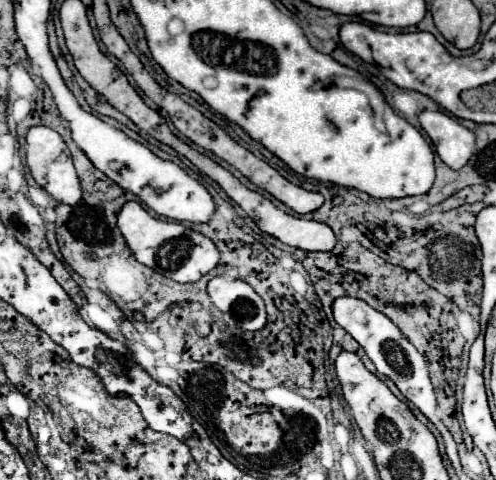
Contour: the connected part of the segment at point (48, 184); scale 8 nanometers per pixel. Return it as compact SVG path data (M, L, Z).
M38 125L38 127L30 127L26 133L26 165L34 177L34 181L46 189L56 201L66 203L66 205L76 205L82 197L80 191L80 181L76 175L76 169L72 165L72 157L68 153L68 147L64 143L64 139L50 127Z

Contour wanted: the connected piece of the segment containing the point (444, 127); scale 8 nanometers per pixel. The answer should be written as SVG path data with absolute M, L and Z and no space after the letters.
M422 111L420 125L432 139L438 157L450 169L462 169L474 153L474 133L442 111Z

